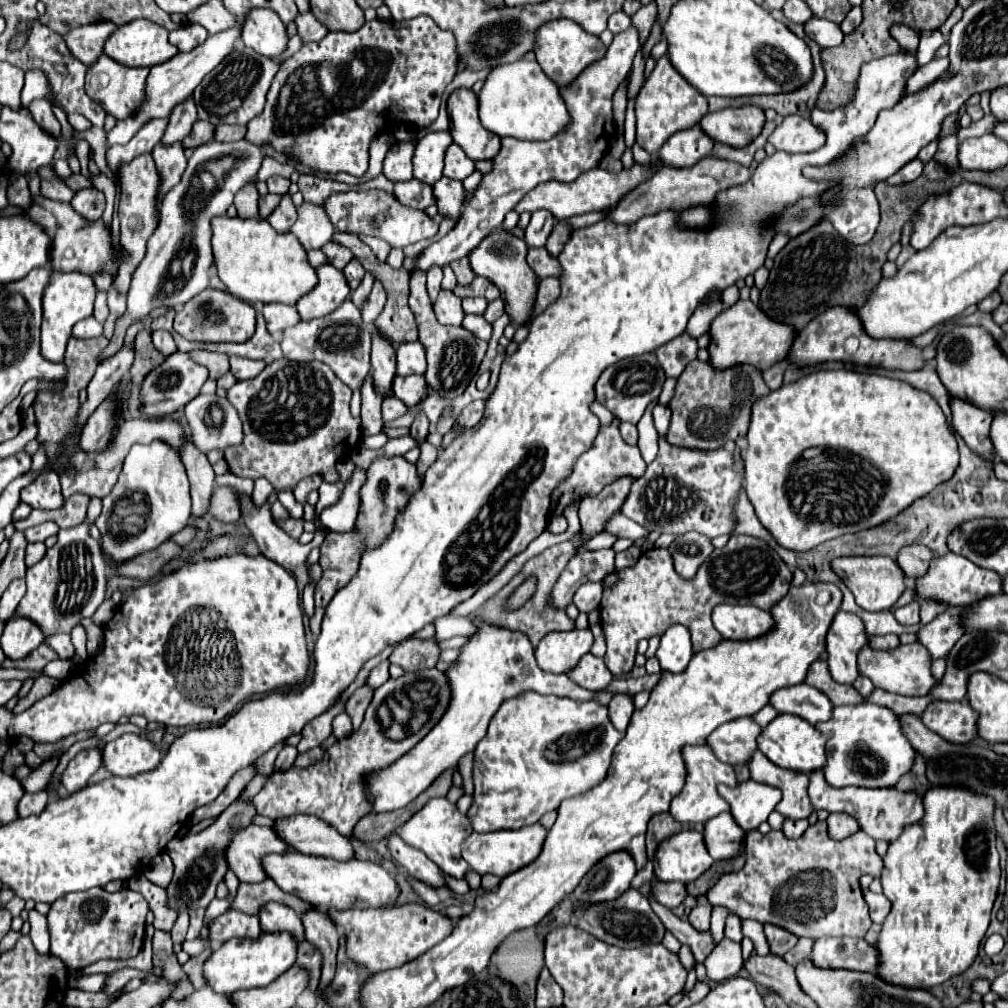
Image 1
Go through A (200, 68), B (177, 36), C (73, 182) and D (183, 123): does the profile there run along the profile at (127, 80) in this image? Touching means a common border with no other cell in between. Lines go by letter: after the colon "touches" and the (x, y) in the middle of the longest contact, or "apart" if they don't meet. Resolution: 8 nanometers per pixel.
A: touches (144, 100)
B: apart
C: apart
D: apart

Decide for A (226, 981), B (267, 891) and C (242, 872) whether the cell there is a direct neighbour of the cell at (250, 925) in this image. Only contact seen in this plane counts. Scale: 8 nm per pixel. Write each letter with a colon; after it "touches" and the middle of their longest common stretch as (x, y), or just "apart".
A: touches (239, 937)
B: touches (242, 912)
C: apart

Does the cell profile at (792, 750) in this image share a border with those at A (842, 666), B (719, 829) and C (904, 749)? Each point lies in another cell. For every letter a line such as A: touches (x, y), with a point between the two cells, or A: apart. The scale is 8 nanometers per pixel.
A: apart
B: apart
C: touches (824, 745)

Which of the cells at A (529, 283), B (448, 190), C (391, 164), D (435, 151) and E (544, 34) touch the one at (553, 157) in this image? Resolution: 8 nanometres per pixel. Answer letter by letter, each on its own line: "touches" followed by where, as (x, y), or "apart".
A: touches (484, 238)
B: touches (460, 209)
C: apart
D: apart
E: touches (586, 68)

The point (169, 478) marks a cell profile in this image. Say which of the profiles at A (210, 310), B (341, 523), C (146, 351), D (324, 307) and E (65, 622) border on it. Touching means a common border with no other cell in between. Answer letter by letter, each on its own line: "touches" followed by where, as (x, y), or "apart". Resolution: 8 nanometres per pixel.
A: apart
B: apart
C: apart
D: apart
E: touches (100, 512)

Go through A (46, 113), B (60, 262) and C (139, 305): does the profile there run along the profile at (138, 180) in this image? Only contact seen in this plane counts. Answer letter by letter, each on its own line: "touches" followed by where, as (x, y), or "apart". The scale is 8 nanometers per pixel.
A: apart
B: touches (123, 260)
C: touches (145, 251)

